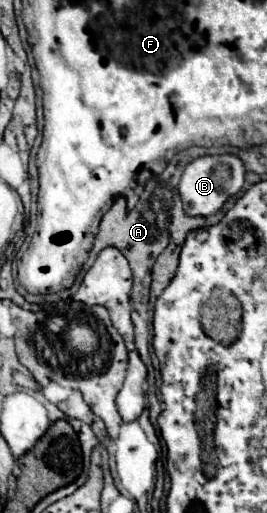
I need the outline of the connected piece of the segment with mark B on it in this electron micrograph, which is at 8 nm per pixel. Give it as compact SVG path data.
M204 155L192 161L180 179L178 191L182 197L182 207L188 217L210 217L222 209L222 205L236 195L244 185L244 163L234 155Z

